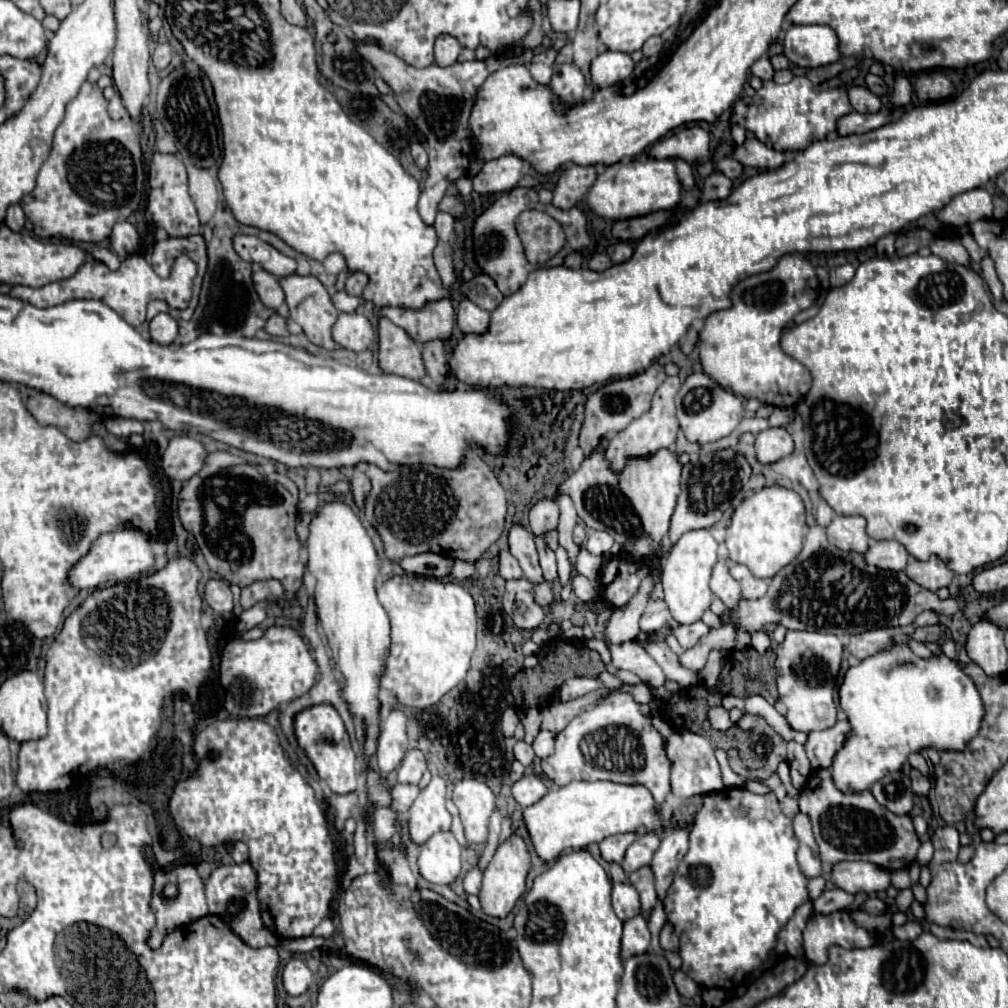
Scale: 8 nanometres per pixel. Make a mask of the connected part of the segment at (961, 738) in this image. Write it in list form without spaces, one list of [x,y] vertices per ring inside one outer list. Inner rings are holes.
[[[933,654],[931,658],[915,658],[911,662],[901,662],[891,666],[891,662],[879,666],[875,656],[861,660],[861,664],[851,666],[845,672],[845,678],[839,686],[839,704],[847,714],[851,732],[843,744],[843,748],[835,754],[831,764],[831,774],[835,778],[835,786],[839,790],[869,790],[879,778],[889,772],[901,770],[907,764],[907,756],[911,752],[921,752],[925,748],[935,748],[937,752],[963,752],[967,744],[979,734],[981,722],[985,718],[983,700],[973,684],[973,680],[965,674],[957,660],[947,658],[945,654]]]

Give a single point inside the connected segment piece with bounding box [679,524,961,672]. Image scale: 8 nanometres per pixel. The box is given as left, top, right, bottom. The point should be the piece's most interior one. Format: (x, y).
(823, 589)

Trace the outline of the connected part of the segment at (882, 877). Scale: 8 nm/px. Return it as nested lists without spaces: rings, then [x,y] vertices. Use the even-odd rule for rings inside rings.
[[[839,862],[833,866],[831,882],[849,894],[871,894],[887,890],[891,874],[871,862]]]

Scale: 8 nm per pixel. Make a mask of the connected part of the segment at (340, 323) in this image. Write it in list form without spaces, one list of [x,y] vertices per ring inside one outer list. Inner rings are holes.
[[[341,312],[337,322],[333,324],[333,340],[345,350],[363,352],[369,348],[373,336],[375,336],[375,330],[371,322],[365,316],[355,312],[353,314]]]

